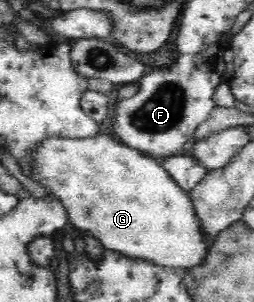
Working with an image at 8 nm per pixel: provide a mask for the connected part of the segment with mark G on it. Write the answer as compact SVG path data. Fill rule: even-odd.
M100 133L93 136L93 138L61 138L60 136L51 136L51 138L45 138L41 144L37 144L35 148L35 154L33 154L33 174L29 176L32 179L38 181L43 187L47 189L48 194L53 194L60 203L63 203L67 213L69 213L69 224L76 232L87 233L99 240L103 245L103 248L121 253L125 257L131 257L134 259L143 259L150 263L158 264L159 266L171 267L180 272L191 268L191 266L199 266L199 262L203 262L203 258L207 256L207 250L209 245L201 225L199 225L199 218L195 215L195 209L193 209L193 202L190 198L190 192L180 188L175 180L171 178L171 175L167 173L167 170L161 165L161 160L147 156L137 149L132 149L129 146L121 144L118 140L112 139L109 135Z

